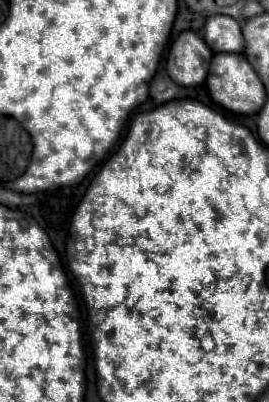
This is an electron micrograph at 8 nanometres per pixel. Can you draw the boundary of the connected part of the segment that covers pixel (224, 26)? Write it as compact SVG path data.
M209 16L203 28L203 38L213 52L243 52L241 26L231 16Z

